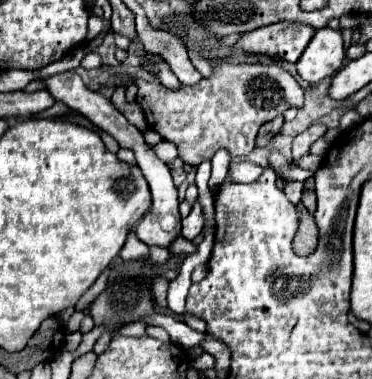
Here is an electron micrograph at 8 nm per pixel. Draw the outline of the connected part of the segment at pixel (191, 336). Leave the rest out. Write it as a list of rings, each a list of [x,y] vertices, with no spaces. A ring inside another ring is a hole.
[[[156,314],[148,318],[148,322],[154,322],[156,326],[162,326],[168,330],[172,342],[184,350],[190,350],[194,346],[198,346],[204,340],[204,334],[188,328],[182,320],[176,320],[174,316],[164,316],[164,314]]]

